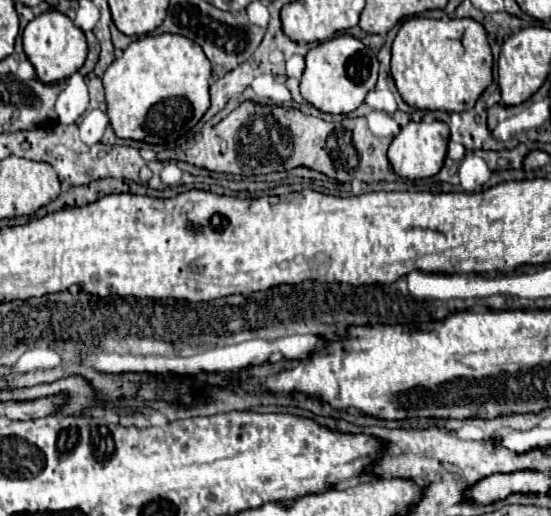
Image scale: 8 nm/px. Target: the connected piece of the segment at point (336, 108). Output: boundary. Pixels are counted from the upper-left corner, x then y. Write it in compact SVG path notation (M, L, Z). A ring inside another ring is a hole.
M338 35L328 39L306 55L306 69L300 79L302 97L318 111L342 115L358 109L370 89L374 89L378 77L378 59L370 47L352 35Z

